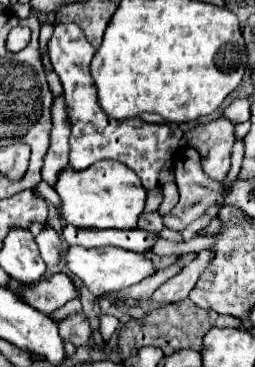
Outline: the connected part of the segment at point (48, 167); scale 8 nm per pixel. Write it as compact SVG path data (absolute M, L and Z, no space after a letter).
M62 96L54 98L52 106L52 136L50 136L50 150L44 156L44 166L42 166L42 178L54 186L60 172L68 164L68 136L70 136L70 126L66 122L66 112L64 112L64 100Z

